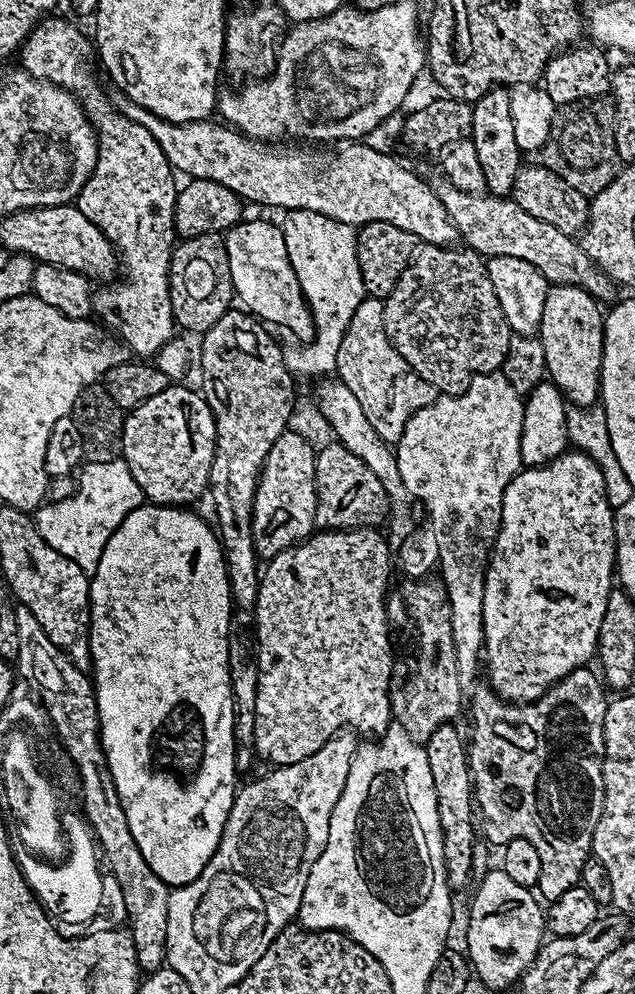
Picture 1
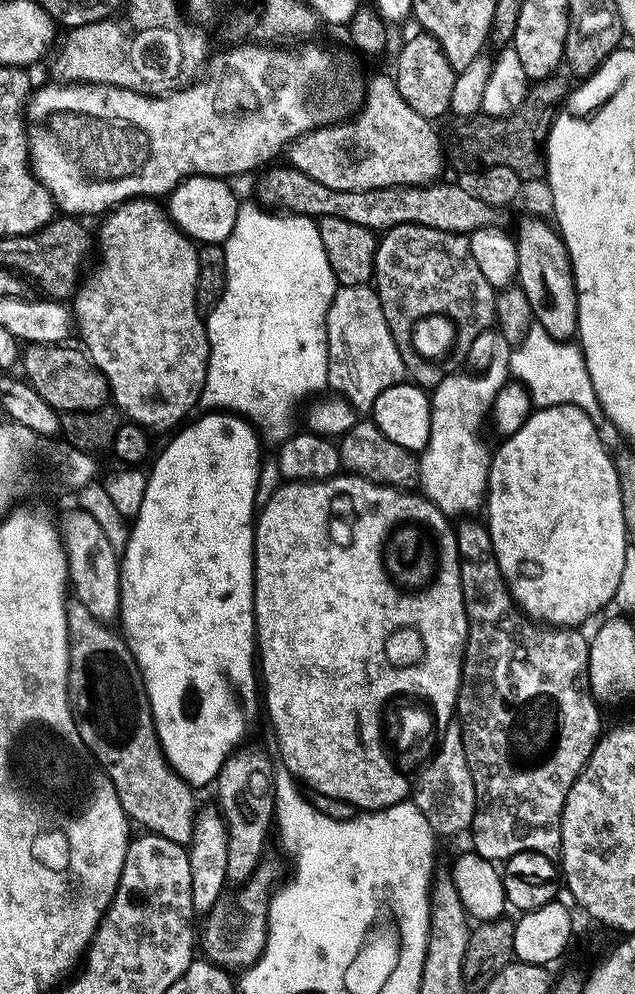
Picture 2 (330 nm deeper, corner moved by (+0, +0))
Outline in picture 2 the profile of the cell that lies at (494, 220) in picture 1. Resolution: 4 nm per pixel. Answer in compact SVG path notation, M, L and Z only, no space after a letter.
M378 79L366 88L367 96L363 97L360 117L353 124L335 122L321 128L313 128L297 137L287 145L287 163L302 174L314 178L314 182L322 182L322 186L330 186L330 190L354 190L365 192L371 188L392 188L395 184L428 184L437 179L442 157L442 138L436 134L433 121L422 114L410 110L398 94L395 79Z

